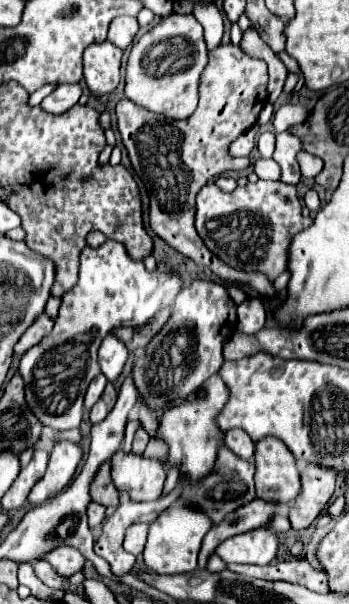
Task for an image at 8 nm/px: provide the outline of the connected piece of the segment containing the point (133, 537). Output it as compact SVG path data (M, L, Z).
M132 524L126 532L126 540L124 540L124 548L132 554L142 554L144 544L146 544L146 536L148 536L148 524Z

